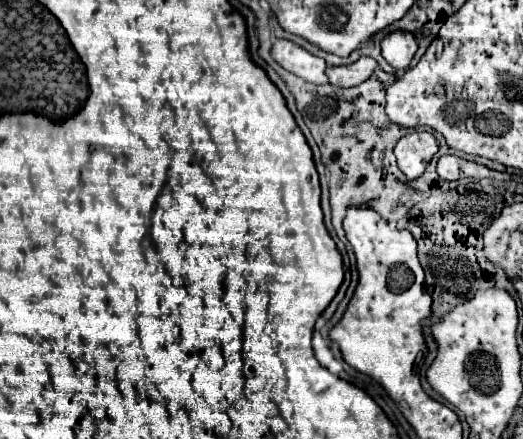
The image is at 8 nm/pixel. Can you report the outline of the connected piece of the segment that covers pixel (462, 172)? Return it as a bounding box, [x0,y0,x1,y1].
[438,156,482,180]

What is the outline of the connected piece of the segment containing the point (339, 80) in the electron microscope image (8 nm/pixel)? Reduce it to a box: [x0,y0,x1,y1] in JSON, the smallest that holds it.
[326,58,376,88]

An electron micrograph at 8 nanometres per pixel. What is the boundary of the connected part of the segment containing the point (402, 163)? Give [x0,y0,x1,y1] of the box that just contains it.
[394,132,438,180]

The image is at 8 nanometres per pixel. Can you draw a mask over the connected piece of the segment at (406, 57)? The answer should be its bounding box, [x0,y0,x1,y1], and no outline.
[382,32,418,70]

